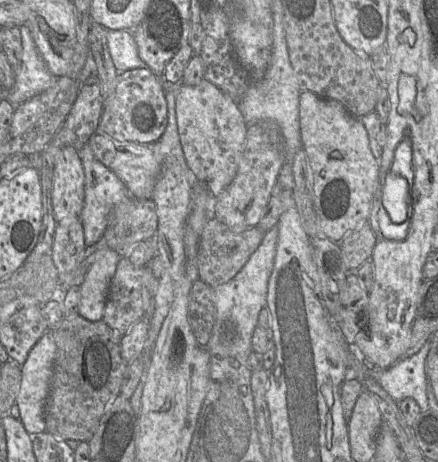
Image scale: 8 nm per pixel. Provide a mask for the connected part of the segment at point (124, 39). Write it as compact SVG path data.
M108 29L106 39L110 56L118 72L147 67L138 54L132 31Z

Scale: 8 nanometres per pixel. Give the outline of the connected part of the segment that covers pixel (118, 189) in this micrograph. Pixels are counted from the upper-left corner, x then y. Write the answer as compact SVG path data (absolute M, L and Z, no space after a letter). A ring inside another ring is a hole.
M88 143L78 150L78 155L81 159L85 175L84 205L80 214L80 220L83 225L85 245L91 246L104 236L115 205L123 201L130 194L118 176L95 157Z

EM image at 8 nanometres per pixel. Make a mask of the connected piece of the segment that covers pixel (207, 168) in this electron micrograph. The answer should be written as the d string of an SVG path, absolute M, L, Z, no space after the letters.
M202 79L193 86L179 83L175 92L175 108L186 163L196 181L217 198L236 176L245 146L247 125L238 103L220 88Z

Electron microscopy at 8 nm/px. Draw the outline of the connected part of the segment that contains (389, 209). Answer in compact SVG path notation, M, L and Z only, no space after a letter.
M387 175L382 204L392 222L403 222L409 217L408 195L409 185L406 178Z

